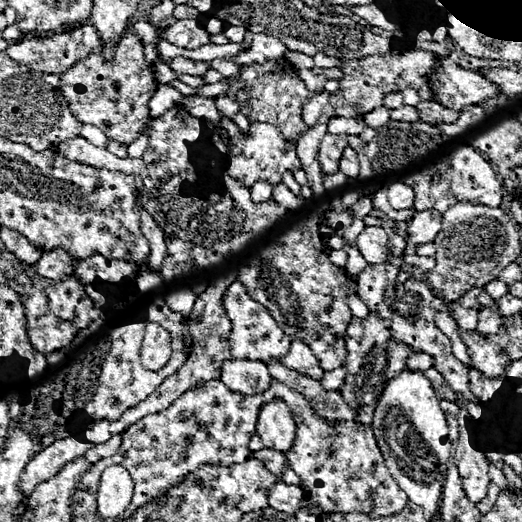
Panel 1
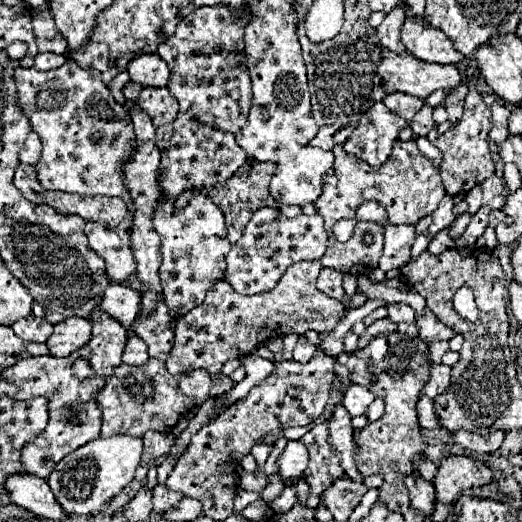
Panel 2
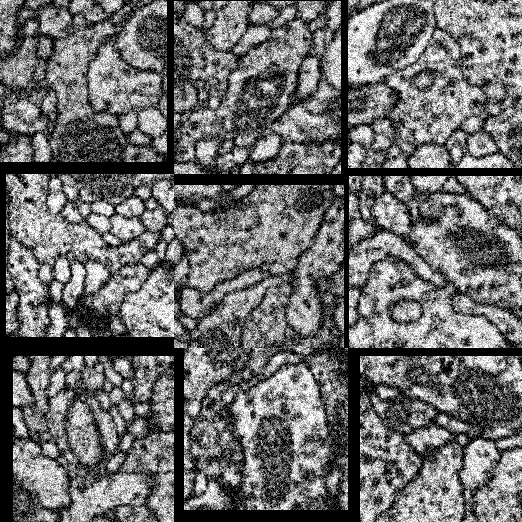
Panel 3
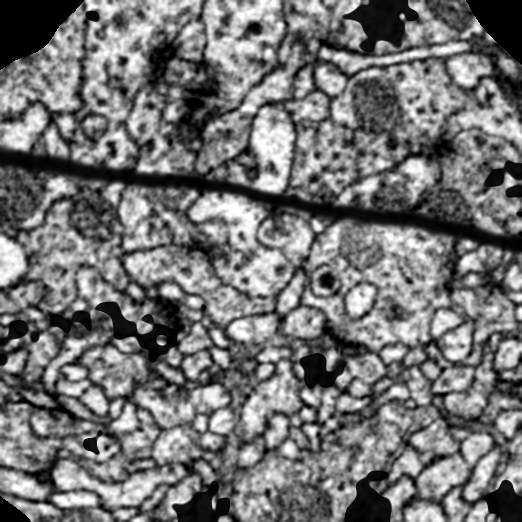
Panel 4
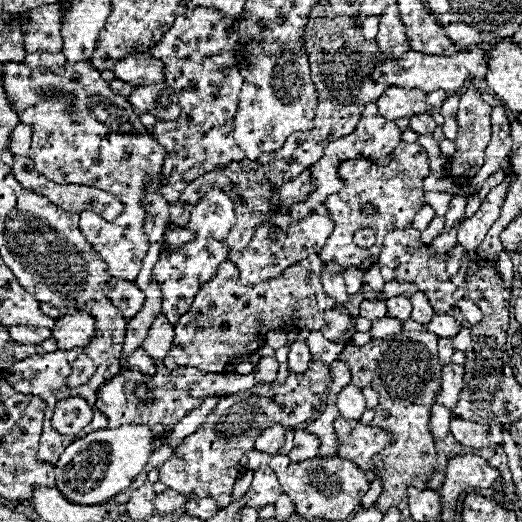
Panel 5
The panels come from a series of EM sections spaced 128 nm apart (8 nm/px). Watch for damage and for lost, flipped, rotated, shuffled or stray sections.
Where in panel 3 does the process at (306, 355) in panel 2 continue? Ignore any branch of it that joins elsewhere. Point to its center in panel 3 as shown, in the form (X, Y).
(205, 149)

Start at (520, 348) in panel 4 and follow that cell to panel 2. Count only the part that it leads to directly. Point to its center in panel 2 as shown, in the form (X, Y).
(515, 151)

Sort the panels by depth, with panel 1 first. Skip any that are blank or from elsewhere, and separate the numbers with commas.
1, 3, 5, 2, 4

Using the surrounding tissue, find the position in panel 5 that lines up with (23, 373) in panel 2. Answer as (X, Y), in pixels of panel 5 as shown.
(23, 373)

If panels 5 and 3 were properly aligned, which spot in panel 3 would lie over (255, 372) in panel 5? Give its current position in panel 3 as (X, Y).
(244, 151)

